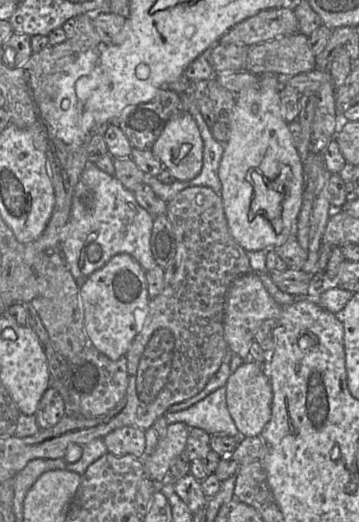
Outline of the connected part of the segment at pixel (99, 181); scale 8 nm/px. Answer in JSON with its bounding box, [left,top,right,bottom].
[62,163,156,284]

